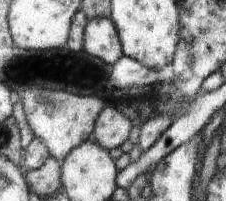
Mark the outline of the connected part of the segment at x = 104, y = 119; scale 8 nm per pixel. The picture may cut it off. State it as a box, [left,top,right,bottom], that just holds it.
[94,107,132,150]

